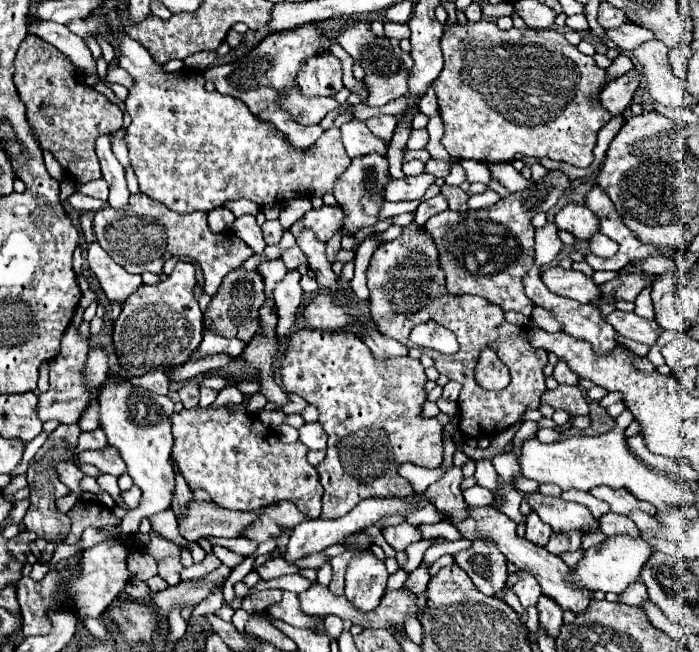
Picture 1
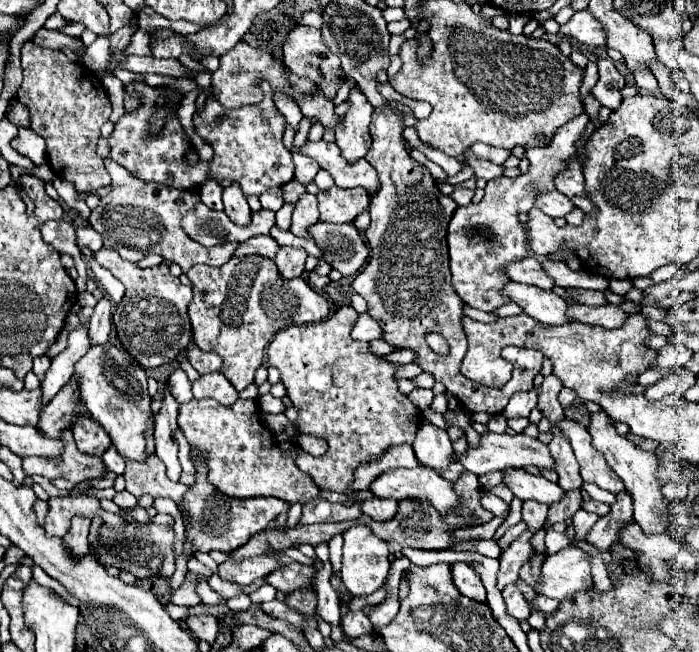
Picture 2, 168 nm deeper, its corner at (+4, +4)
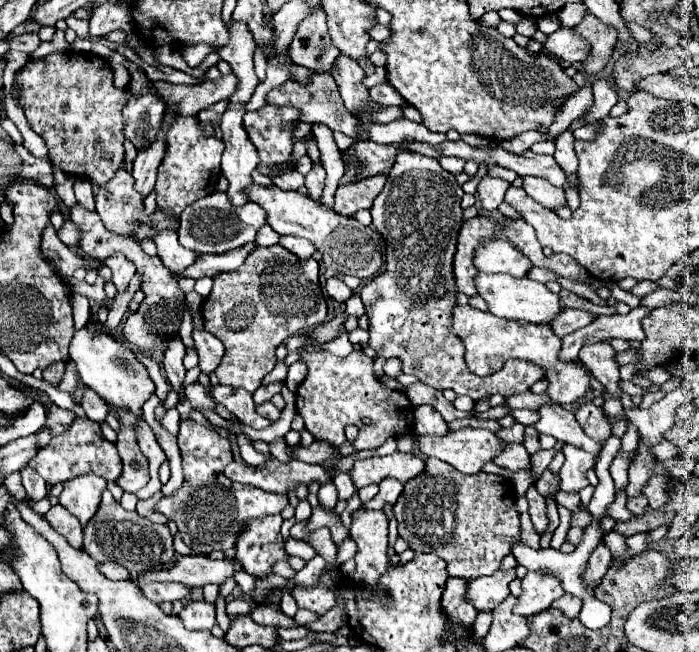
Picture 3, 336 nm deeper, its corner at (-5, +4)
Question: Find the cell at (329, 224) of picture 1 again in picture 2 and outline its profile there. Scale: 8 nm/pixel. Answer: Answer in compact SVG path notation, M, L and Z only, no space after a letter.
M332 186L328 190L318 192L318 208L320 208L320 220L344 224L352 222L358 214L362 214L370 204L368 192L364 188L350 188L342 190L338 186Z

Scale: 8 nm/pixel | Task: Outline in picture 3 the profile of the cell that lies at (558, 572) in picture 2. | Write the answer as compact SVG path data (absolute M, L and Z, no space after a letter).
M527 572L523 578L523 594L513 612L521 616L533 616L551 606L553 600L563 596L561 580L549 572Z

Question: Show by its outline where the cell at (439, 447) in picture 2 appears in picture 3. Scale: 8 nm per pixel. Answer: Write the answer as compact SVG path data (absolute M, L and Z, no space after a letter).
M427 404L417 406L415 416L417 420L415 420L413 432L419 436L445 436L449 432L447 422L433 406L427 406Z

